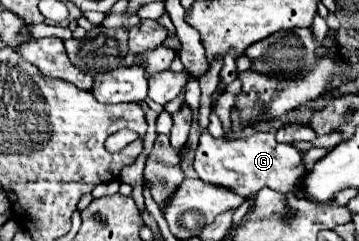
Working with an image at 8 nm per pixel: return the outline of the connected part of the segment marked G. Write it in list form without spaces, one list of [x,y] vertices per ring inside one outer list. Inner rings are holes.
[[[204,131],[200,135],[200,145],[196,149],[194,167],[202,181],[228,187],[244,197],[254,197],[262,187],[306,197],[306,193],[302,191],[302,179],[306,173],[304,153],[296,151],[294,145],[278,143],[274,133],[254,133],[246,139],[226,141],[214,139],[208,131]]]

